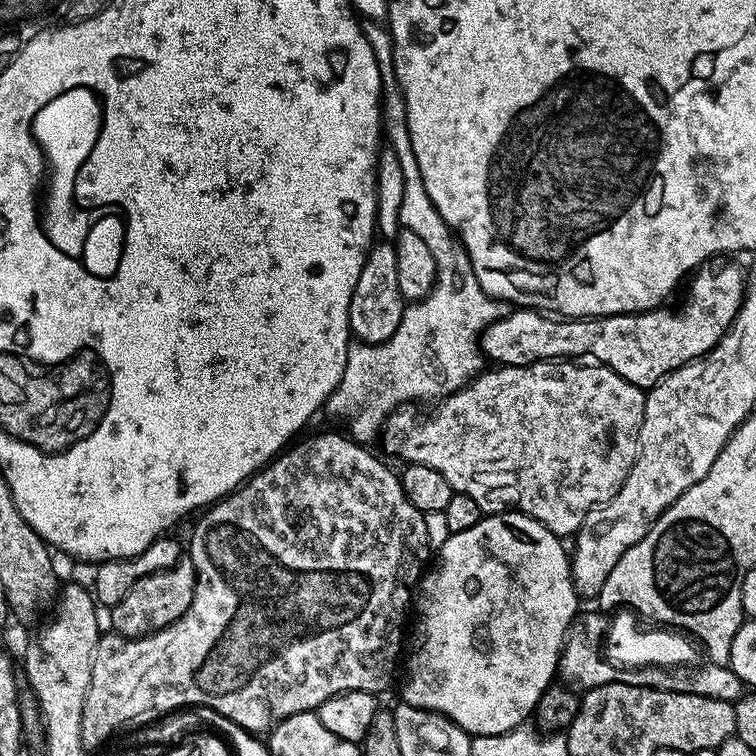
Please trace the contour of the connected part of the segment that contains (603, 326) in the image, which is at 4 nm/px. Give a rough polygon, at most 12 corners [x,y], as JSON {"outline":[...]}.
{"outline":[[716,262],[677,308],[557,318],[509,311],[493,365],[591,358],[645,390],[712,349],[746,276]]}

